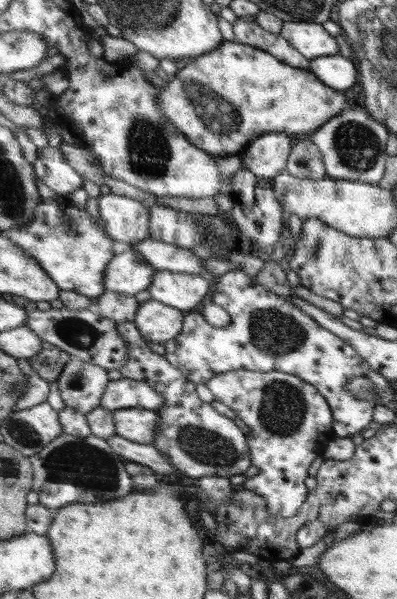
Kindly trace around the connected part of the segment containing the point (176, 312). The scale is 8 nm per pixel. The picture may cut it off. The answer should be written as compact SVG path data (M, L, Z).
M153 299L139 304L132 322L139 333L144 335L143 339L164 344L181 333L185 317L186 311Z

